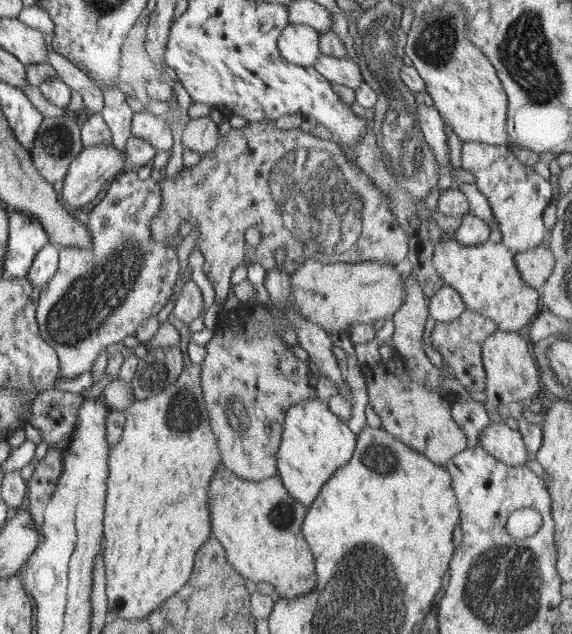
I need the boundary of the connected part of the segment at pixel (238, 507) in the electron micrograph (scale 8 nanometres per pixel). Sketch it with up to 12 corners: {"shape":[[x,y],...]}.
{"shape":[[221,463],[210,533],[229,565],[283,599],[313,591],[307,506],[277,475]]}

